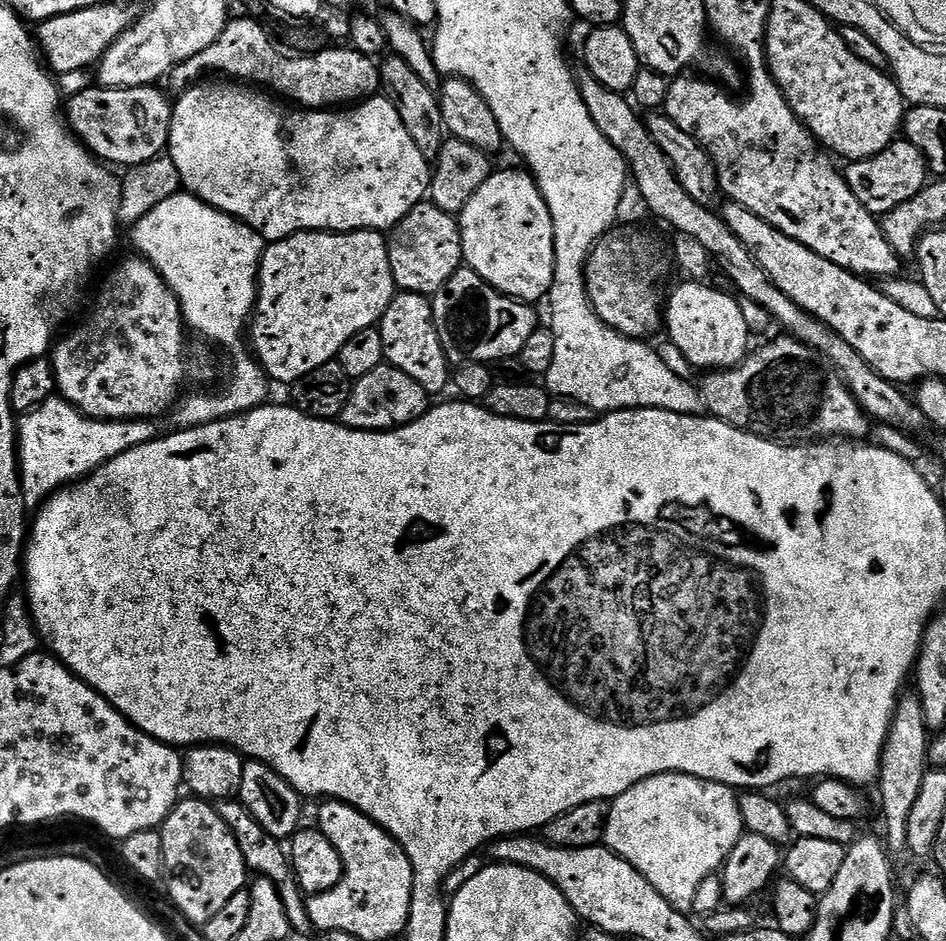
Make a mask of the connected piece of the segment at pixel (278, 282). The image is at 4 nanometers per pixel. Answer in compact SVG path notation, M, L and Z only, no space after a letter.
M379 231L296 232L265 247L260 260L256 311L250 321L250 347L269 381L291 386L310 370L333 363L358 330L377 327L397 292L390 274L388 242Z

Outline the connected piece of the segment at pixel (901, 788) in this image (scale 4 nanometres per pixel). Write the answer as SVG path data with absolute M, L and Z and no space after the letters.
M915 694L901 695L896 701L896 713L880 755L880 774L874 784L874 788L880 791L880 812L884 815L884 828L888 831L886 844L893 853L903 853L908 847L906 822L910 822L910 809L922 790L922 778L926 778L930 770L929 743L930 730L926 726L926 714L922 714L920 697Z

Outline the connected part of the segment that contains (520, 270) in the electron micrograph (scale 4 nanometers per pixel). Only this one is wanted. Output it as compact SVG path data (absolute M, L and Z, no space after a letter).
M493 171L458 219L464 264L513 300L537 302L547 297L554 278L554 226L539 184L524 172Z

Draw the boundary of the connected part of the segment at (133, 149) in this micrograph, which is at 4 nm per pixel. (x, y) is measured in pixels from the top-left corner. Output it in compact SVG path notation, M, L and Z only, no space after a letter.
M160 86L147 88L84 88L72 101L66 104L66 123L73 136L97 161L108 164L121 164L127 170L139 164L149 164L156 156L165 155L170 130L172 129L173 101L168 101L169 93Z

